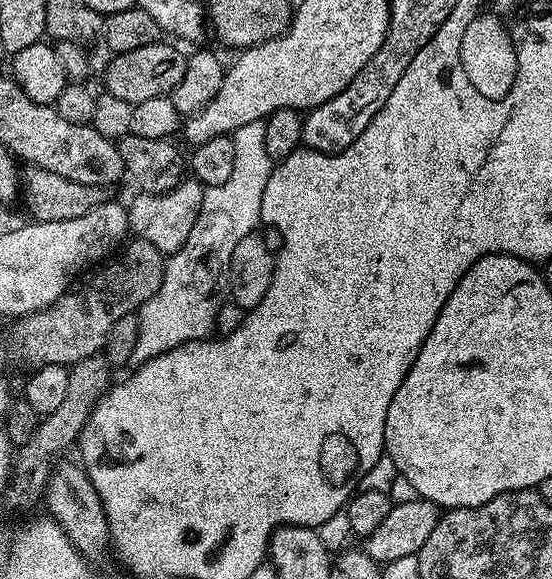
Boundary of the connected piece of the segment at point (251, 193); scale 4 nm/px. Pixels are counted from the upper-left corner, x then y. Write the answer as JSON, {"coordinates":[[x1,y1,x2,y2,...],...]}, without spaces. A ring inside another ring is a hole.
{"coordinates":[[265,121,254,122,253,124,245,124,241,128,237,128,231,134,233,140,234,159,233,172,229,176,229,180,225,180,225,184,217,184,216,186,208,186,204,189,203,199,201,200,201,212,197,216,197,224,193,224,193,232,189,232,189,240,185,240,185,244,180,250,176,250,170,255,163,264,163,279,161,280,161,288,157,288,157,292,153,292,153,296,149,296,149,300,145,300,145,304,139,307,137,315,139,318,139,331,137,332,136,347,133,348,131,362,142,364,153,360,157,356,161,356,165,352,169,352,173,348,177,348,186,342,195,342,199,338,206,338,215,330,215,321,217,320,218,309,221,308,225,299,228,297,227,277,229,276,229,260,233,256,233,248,237,248,237,243,245,240,245,236,256,233,257,227,261,222,261,196,265,192,265,184,269,184,269,176,273,169,273,159,271,158,267,147,265,146]]}

